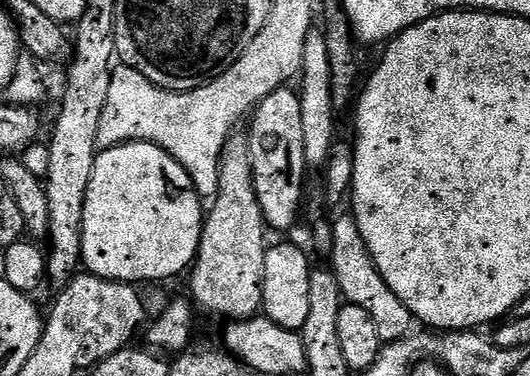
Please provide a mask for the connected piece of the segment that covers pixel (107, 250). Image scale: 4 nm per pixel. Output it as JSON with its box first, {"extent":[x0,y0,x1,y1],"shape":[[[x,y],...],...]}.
{"extent":[81,142,203,286],"shape":[[[130,142],[98,151],[95,170],[91,170],[91,186],[87,186],[87,202],[83,206],[81,259],[84,267],[94,276],[134,286],[141,286],[144,280],[169,280],[179,275],[197,259],[203,227],[201,204],[202,197],[197,195],[187,170],[159,146]]]}

